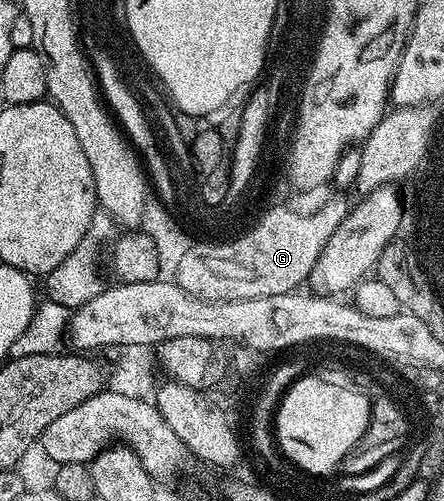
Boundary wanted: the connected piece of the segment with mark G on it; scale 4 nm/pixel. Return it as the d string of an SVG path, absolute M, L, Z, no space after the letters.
M336 194L331 200L323 202L319 208L311 212L301 212L290 204L280 203L274 206L270 214L266 214L262 227L257 231L246 235L246 239L238 240L238 243L230 244L229 250L220 248L203 248L200 243L195 243L180 260L179 270L176 275L176 283L192 296L199 296L202 300L251 300L252 298L268 298L272 294L284 294L293 292L299 286L305 285L310 279L312 266L316 266L316 258L320 258L320 250L336 234L340 222L348 211L345 195Z

